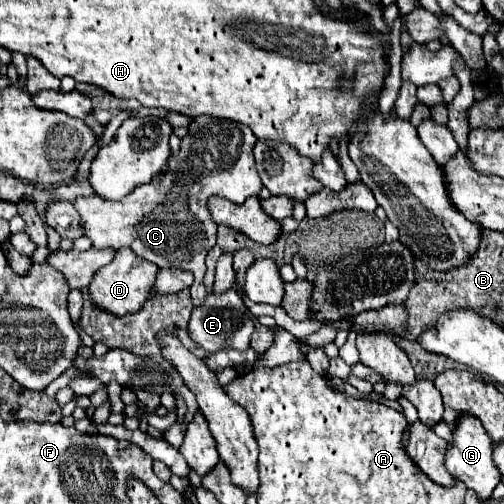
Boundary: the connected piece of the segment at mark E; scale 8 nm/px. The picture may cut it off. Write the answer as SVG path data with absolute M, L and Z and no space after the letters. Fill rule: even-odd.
M228 289L226 293L210 293L202 301L202 305L192 309L192 315L188 321L188 333L194 345L202 347L206 355L222 349L248 349L250 337L254 333L252 313L232 289Z

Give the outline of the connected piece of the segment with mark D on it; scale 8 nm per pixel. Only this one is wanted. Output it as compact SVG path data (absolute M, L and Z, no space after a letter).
M122 247L116 251L116 257L110 265L106 265L106 267L98 269L98 273L94 273L94 277L88 285L90 299L94 301L94 305L98 305L98 309L106 309L106 313L114 313L116 317L140 311L144 301L150 299L150 287L154 285L156 271L158 271L156 265L142 261L140 257L134 255L134 251Z

